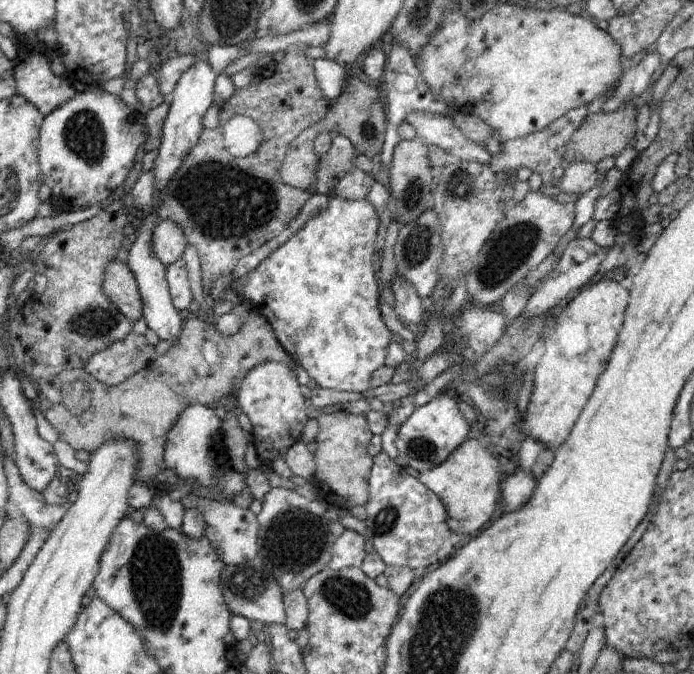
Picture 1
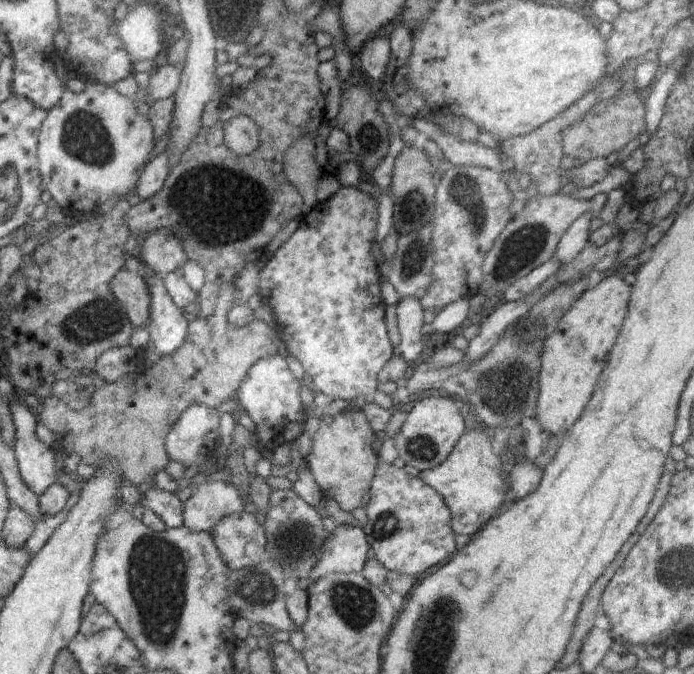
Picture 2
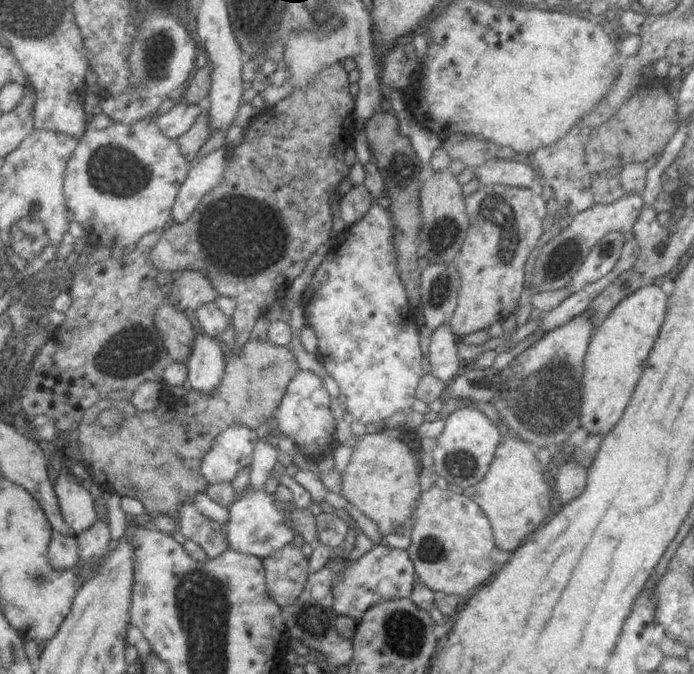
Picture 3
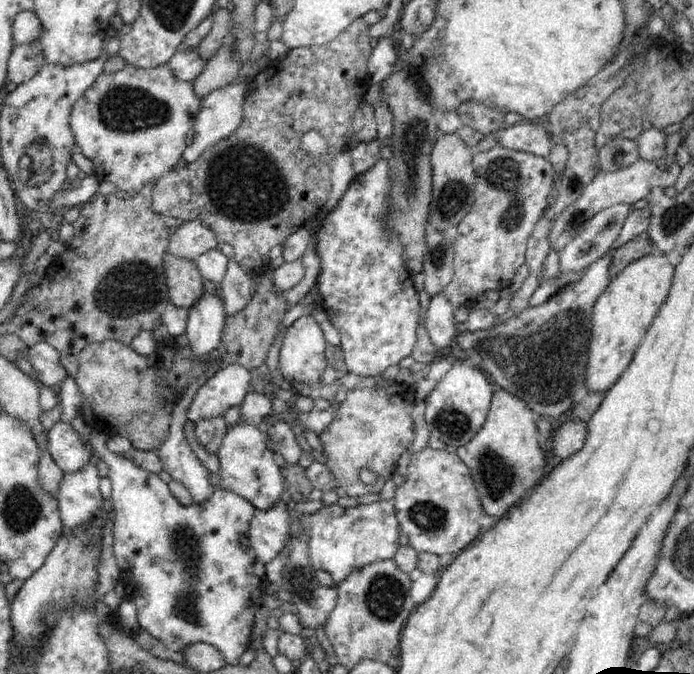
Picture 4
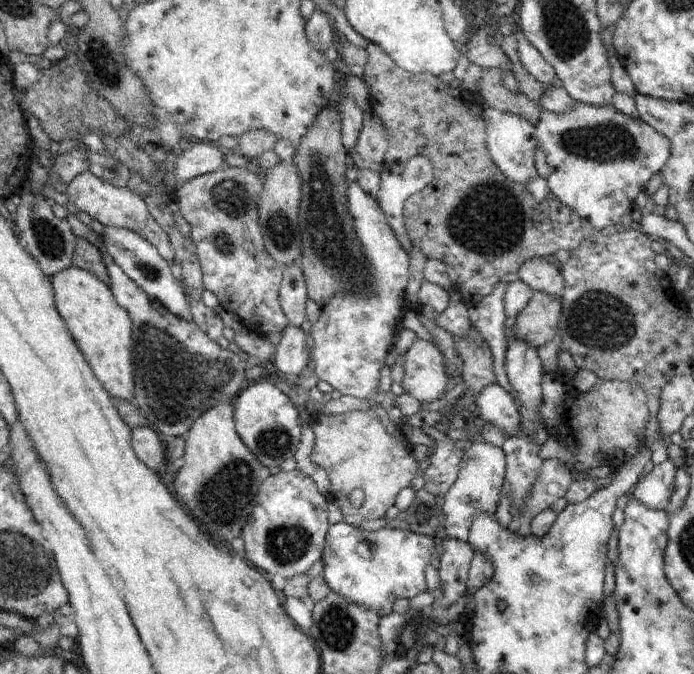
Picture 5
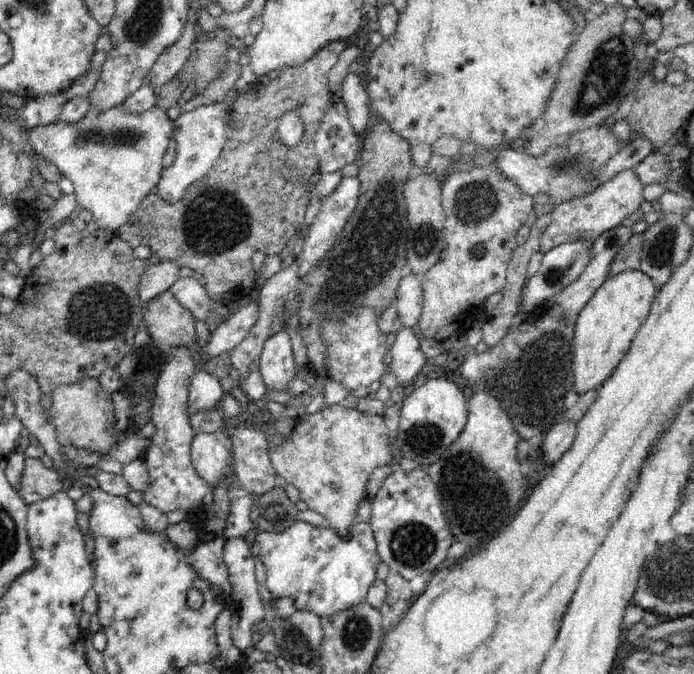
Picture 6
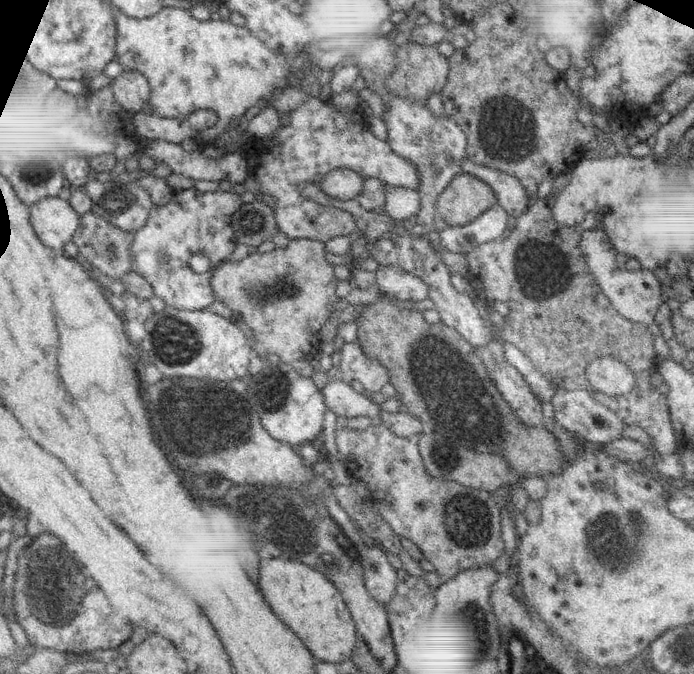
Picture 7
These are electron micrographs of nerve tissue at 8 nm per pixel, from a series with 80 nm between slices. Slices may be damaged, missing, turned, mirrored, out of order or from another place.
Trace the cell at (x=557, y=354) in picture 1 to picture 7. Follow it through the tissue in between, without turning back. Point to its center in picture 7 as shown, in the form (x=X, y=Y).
(x=304, y=599)

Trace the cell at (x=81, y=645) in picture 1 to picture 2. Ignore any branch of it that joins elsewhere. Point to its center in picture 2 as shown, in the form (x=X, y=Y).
(x=107, y=657)

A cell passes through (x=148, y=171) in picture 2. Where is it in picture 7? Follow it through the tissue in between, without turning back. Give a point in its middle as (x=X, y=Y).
(x=635, y=296)

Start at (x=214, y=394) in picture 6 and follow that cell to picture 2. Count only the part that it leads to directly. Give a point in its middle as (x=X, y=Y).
(x=192, y=442)

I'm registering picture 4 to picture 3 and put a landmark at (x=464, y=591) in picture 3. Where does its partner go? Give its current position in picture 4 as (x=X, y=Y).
(x=448, y=551)

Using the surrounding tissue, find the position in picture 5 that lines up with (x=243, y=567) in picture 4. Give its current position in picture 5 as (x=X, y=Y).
(x=477, y=595)

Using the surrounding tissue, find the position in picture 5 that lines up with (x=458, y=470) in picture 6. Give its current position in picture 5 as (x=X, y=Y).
(x=241, y=470)

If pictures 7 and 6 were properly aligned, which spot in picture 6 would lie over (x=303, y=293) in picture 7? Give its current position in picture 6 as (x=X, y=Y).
(x=322, y=443)

